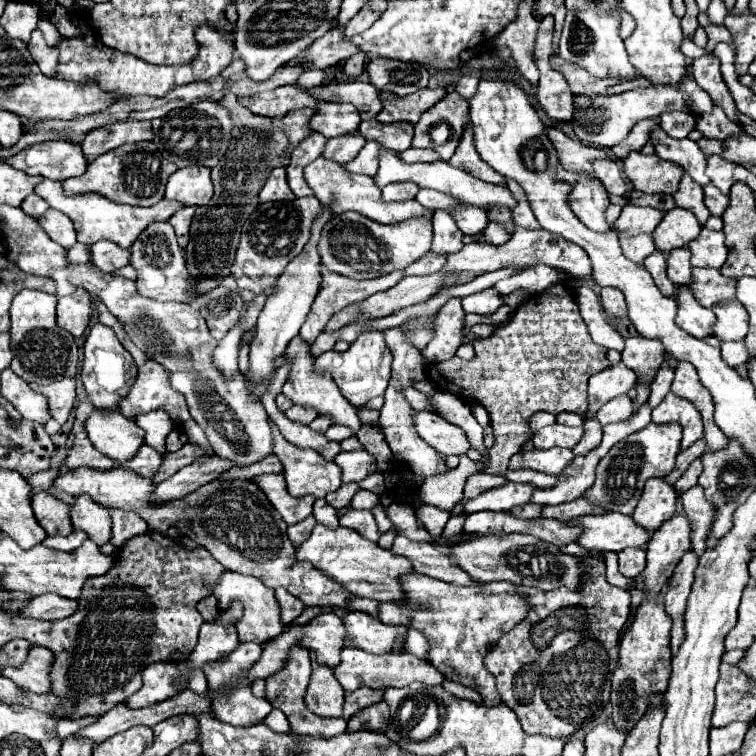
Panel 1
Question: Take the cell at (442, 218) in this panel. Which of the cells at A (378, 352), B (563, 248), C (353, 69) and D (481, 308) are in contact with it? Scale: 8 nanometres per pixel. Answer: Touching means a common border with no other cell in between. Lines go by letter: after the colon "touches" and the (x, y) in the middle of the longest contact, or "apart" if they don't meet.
A: apart
B: touches (457, 251)
C: apart
D: apart

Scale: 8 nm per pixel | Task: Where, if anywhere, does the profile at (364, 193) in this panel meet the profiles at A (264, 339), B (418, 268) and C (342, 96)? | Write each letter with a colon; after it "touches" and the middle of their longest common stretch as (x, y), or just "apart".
A: touches (328, 209)
B: apart
C: apart

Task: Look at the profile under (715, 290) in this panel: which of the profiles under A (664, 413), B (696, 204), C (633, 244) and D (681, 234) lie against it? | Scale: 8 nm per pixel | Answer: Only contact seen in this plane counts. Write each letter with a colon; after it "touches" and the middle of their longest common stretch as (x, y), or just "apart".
A: apart
B: apart
C: apart
D: apart

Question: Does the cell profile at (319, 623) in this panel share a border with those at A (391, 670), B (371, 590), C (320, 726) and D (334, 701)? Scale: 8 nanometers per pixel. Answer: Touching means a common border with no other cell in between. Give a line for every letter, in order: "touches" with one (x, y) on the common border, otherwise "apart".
A: touches (339, 657)
B: apart
C: touches (304, 647)
D: touches (319, 661)

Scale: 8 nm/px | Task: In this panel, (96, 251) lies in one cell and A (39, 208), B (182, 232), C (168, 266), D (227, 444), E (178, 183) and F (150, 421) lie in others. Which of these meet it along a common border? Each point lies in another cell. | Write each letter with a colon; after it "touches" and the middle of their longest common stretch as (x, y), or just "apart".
A: apart
B: apart
C: touches (129, 255)
D: touches (104, 272)
E: apart
F: apart

